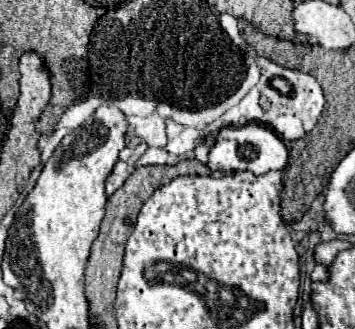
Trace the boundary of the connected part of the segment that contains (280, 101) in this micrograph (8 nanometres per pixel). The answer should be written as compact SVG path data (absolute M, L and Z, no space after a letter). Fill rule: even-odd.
M282 67L282 77L290 83L290 93L282 95L280 91L272 89L272 101L270 101L272 105L268 109L270 115L292 113L304 123L306 131L314 129L324 109L324 93L320 83L308 73L284 67Z

